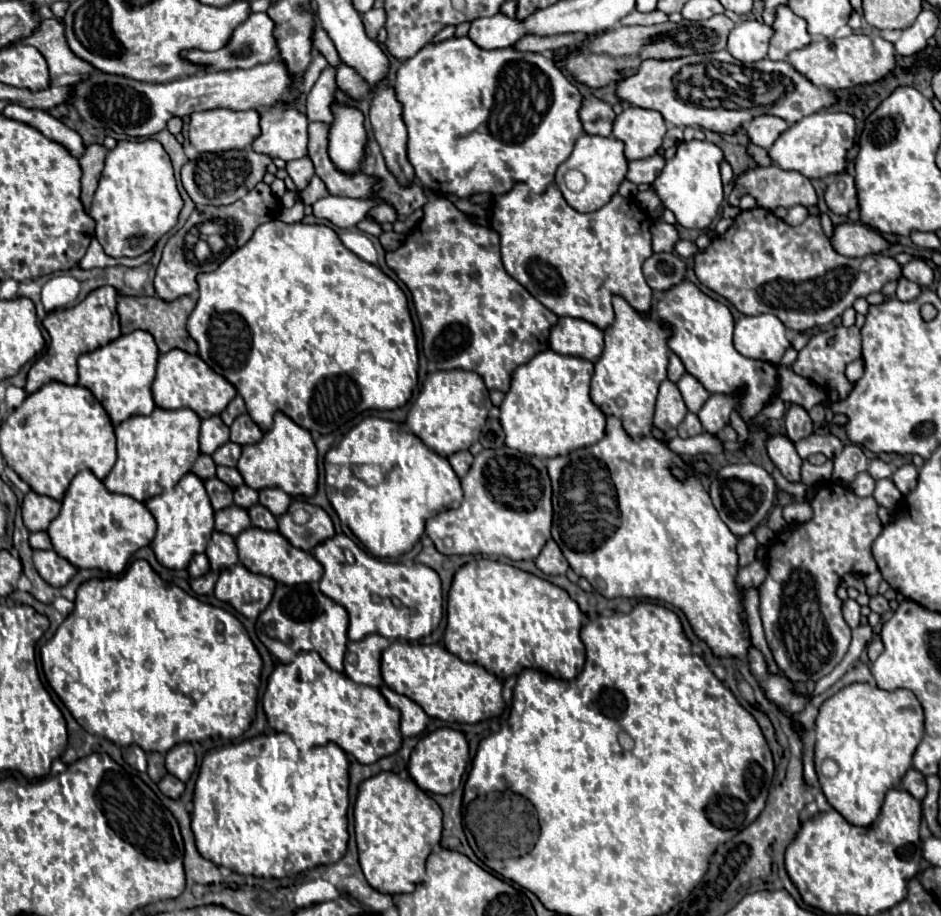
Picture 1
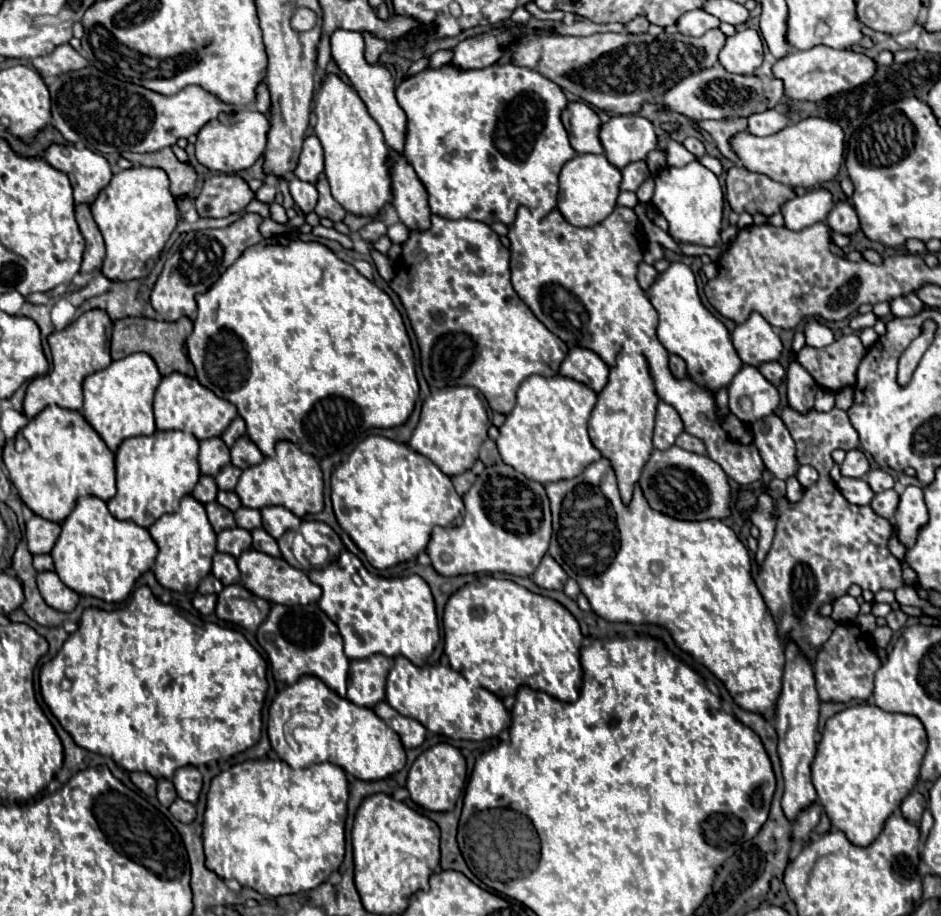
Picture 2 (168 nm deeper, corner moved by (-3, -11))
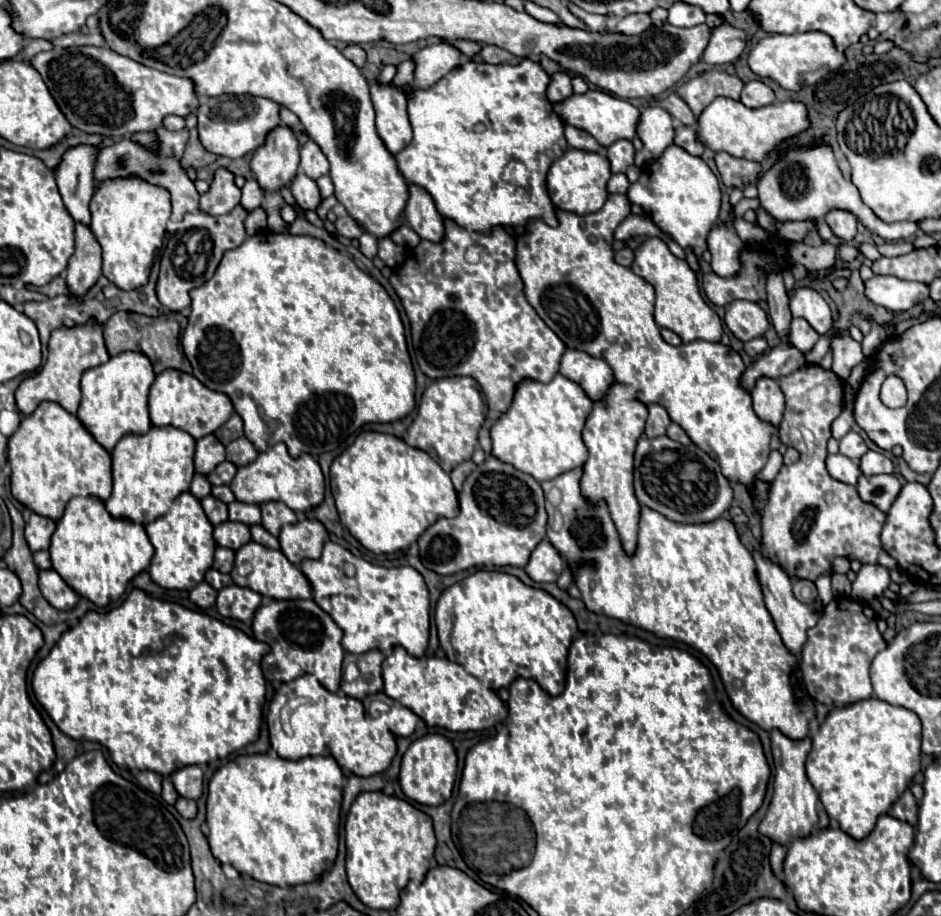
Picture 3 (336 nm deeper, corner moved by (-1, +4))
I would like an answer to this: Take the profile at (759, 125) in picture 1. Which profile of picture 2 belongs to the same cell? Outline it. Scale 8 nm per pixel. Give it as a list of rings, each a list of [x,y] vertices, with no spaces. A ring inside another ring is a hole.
[[[765,110],[747,118],[749,132],[755,136],[769,136],[787,126],[787,116],[779,110]]]

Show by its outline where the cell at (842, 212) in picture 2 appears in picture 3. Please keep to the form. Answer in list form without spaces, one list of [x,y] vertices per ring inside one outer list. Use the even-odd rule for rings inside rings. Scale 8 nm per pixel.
[[[831,209],[825,215],[825,221],[831,227],[831,231],[843,241],[851,241],[857,233],[857,217],[845,209]]]

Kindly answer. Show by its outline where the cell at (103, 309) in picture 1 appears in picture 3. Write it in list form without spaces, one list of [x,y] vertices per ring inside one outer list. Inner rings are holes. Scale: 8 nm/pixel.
[[[91,317],[87,323],[77,325],[73,329],[69,329],[69,327],[55,329],[49,339],[47,361],[43,363],[43,367],[39,371],[35,371],[33,375],[23,379],[23,383],[19,385],[19,389],[15,393],[17,409],[21,413],[29,415],[35,411],[35,407],[41,401],[55,401],[55,403],[63,405],[69,413],[75,413],[79,409],[79,401],[81,401],[79,381],[81,381],[83,371],[97,367],[97,365],[105,363],[107,359],[109,359],[109,353],[103,343],[103,325],[97,319]]]

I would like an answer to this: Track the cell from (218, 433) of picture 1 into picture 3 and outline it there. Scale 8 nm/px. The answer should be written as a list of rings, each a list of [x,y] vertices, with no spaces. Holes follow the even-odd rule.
[[[205,435],[197,439],[197,451],[195,451],[195,471],[207,475],[219,461],[225,459],[225,447],[215,435]]]

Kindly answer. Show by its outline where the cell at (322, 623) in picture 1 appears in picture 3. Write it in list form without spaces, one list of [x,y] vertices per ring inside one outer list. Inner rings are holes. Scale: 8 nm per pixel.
[[[269,599],[253,617],[253,635],[263,641],[271,651],[263,657],[263,673],[271,681],[291,681],[299,675],[311,673],[331,693],[339,691],[341,665],[345,651],[341,647],[343,631],[339,625],[313,601],[313,599]]]

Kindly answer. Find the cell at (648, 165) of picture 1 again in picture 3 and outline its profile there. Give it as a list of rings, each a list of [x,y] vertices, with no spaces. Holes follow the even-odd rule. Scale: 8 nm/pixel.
[[[617,141],[615,145],[611,145],[607,149],[607,159],[611,163],[611,173],[625,173],[627,167],[633,165],[633,157],[635,157],[635,149],[631,145],[631,141]]]

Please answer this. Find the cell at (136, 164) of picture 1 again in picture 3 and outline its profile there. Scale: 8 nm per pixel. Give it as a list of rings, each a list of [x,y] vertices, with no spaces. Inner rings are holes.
[[[137,175],[131,177],[115,177],[115,179],[105,179],[97,185],[95,195],[91,199],[91,231],[97,235],[97,241],[101,243],[103,249],[103,275],[119,285],[119,289],[137,289],[147,283],[151,263],[155,257],[155,251],[161,249],[163,237],[165,237],[165,225],[171,215],[171,195],[167,189],[159,185],[151,185],[143,181]]]

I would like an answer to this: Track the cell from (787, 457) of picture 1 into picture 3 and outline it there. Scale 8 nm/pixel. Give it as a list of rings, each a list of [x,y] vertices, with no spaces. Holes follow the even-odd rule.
[[[759,379],[753,393],[753,409],[757,413],[757,417],[769,425],[773,425],[775,429],[779,429],[781,421],[783,421],[783,411],[785,411],[785,401],[783,401],[783,393],[779,393],[779,385],[773,379]]]

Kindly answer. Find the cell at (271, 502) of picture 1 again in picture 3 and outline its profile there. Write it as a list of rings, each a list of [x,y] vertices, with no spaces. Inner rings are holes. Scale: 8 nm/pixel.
[[[269,501],[269,503],[263,503],[261,505],[261,513],[263,513],[263,519],[261,519],[261,525],[271,533],[271,535],[279,535],[279,529],[285,525],[285,523],[295,523],[297,521],[297,515],[295,511],[291,511],[285,503],[281,501]]]

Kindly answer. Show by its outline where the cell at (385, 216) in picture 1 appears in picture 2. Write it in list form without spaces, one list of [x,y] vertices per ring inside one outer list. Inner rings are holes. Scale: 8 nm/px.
[[[373,220],[373,222],[369,222],[367,226],[363,226],[357,234],[359,234],[361,240],[373,244],[373,242],[377,242],[383,234],[387,234],[387,226],[385,226],[383,222],[379,222],[379,220]]]

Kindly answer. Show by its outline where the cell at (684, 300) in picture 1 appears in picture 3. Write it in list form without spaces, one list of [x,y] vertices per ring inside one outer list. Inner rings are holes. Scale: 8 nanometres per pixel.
[[[657,237],[647,239],[635,251],[635,265],[631,269],[655,287],[655,297],[657,297],[655,299],[655,323],[659,327],[665,327],[677,333],[683,339],[683,343],[689,343],[695,339],[703,339],[711,343],[721,341],[721,335],[723,335],[721,319],[701,297],[695,271],[689,267],[685,259],[675,257],[661,239]]]

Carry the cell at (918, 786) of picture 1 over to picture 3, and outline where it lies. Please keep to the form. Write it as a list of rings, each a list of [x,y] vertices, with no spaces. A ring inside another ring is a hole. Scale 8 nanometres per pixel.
[[[907,789],[907,791],[895,801],[891,815],[897,817],[897,819],[901,819],[901,821],[911,823],[913,827],[917,825],[917,801],[915,801],[911,789]]]

